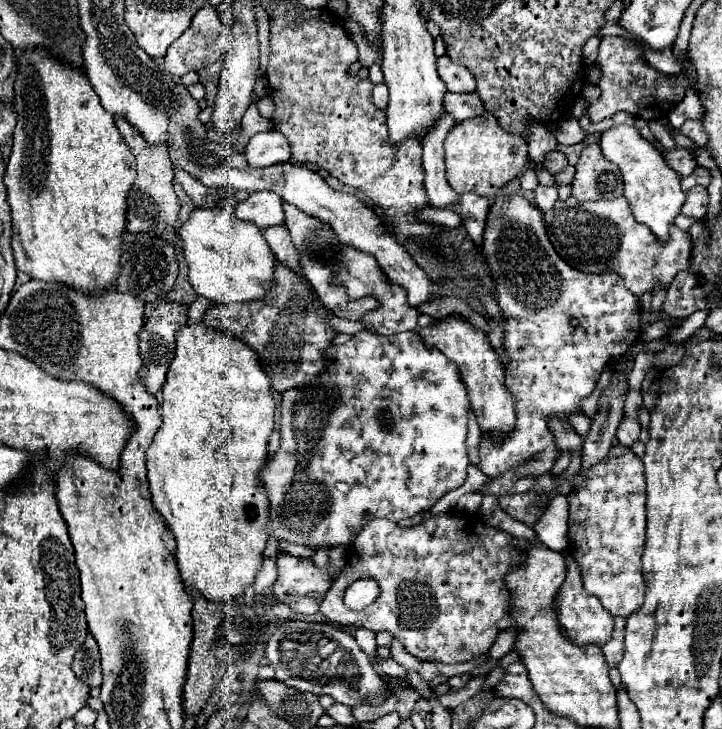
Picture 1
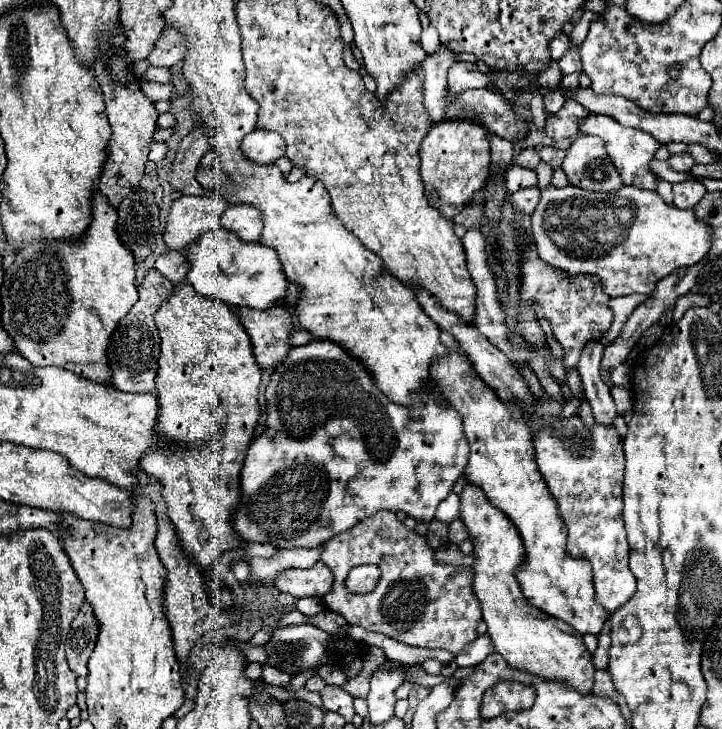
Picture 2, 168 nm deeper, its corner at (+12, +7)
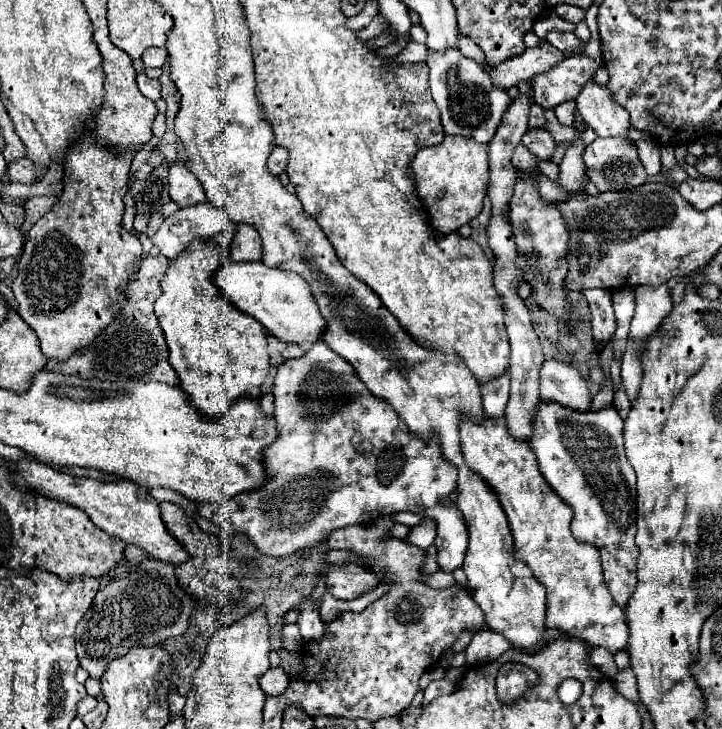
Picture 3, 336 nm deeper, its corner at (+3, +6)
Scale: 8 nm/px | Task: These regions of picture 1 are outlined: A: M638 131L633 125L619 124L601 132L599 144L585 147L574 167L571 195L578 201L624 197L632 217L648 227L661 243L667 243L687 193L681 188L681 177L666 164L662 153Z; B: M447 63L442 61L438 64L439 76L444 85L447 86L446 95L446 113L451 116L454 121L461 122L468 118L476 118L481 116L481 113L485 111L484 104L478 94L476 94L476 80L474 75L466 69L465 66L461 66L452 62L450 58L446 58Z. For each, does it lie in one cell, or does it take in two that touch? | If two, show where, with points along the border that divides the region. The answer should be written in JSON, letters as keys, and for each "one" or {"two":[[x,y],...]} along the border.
{"A":{"two":[[599,144],[602,153],[619,169],[623,185],[623,196]]},"B":{"two":[[447,91],[461,92],[474,91]]}}

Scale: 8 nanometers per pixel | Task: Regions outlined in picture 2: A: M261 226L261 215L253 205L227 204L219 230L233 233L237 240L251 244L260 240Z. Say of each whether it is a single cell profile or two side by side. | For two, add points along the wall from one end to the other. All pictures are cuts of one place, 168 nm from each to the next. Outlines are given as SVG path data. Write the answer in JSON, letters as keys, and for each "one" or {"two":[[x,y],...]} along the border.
{"A":"one"}

